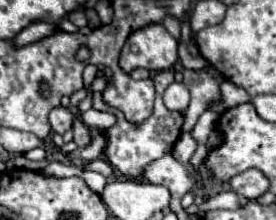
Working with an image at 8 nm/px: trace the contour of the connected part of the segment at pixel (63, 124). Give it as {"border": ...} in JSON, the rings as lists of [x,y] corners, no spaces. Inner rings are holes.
{"border":[[[59,106],[59,108],[53,108],[53,110],[51,110],[51,114],[49,114],[49,122],[51,122],[53,132],[63,134],[63,132],[71,130],[71,126],[73,126],[73,114],[71,114],[67,108]]]}

